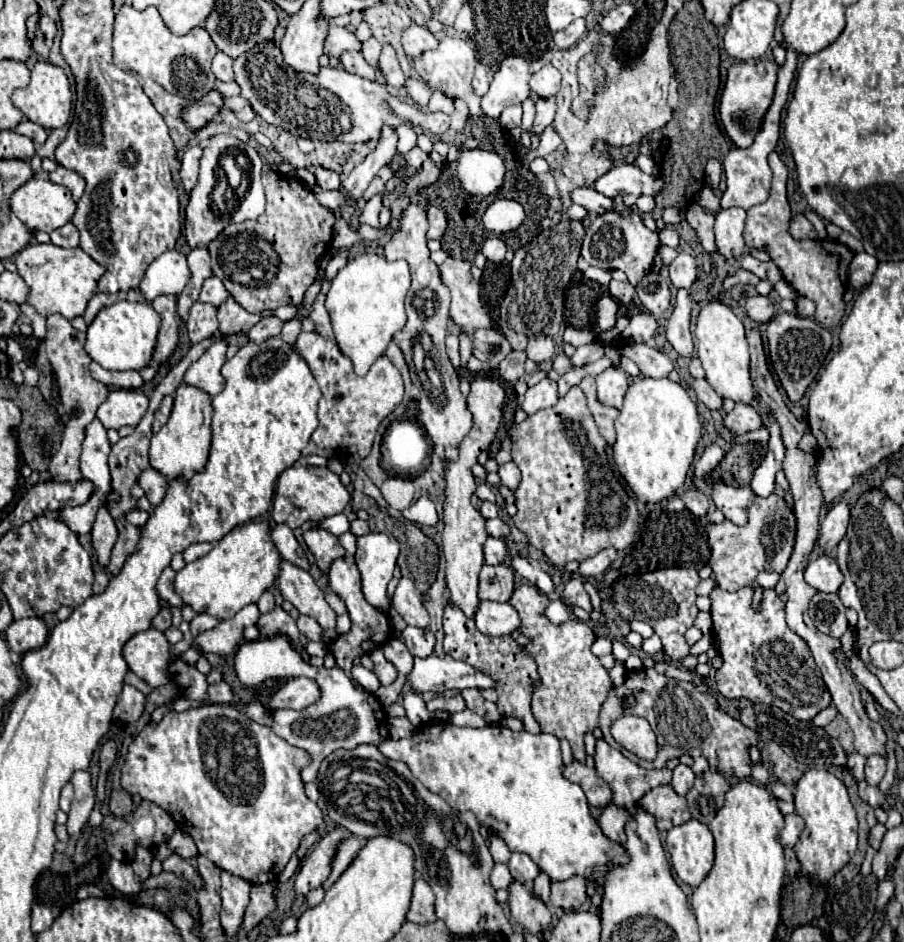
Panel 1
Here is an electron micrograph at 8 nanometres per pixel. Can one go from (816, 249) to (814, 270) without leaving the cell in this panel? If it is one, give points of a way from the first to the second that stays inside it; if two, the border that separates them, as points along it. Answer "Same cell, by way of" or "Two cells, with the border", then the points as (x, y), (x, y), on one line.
Same cell, by way of (815, 260)

